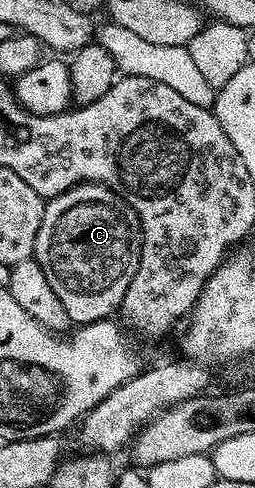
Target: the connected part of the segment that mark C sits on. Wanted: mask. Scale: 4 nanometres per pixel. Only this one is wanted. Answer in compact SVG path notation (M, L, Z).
M81 182L78 186L69 188L65 192L61 192L56 198L46 199L43 215L41 216L41 228L37 232L37 240L35 241L35 253L33 255L36 262L41 264L41 272L45 272L45 280L49 280L49 284L53 287L53 292L57 292L57 300L61 300L61 304L65 304L65 312L68 319L75 324L86 324L88 322L102 322L110 319L111 314L120 309L123 305L123 297L129 288L129 284L133 280L136 268L139 267L139 244L141 235L136 219L129 213L128 207L125 205L119 195L108 190L105 186L100 186L98 182Z

